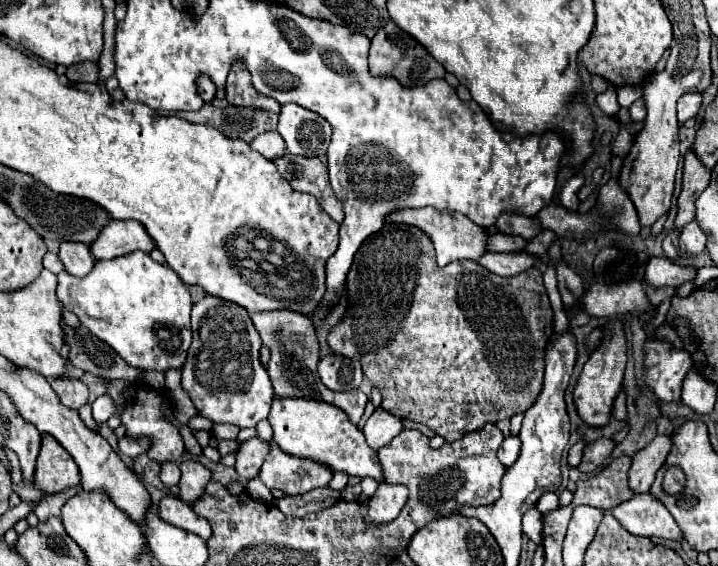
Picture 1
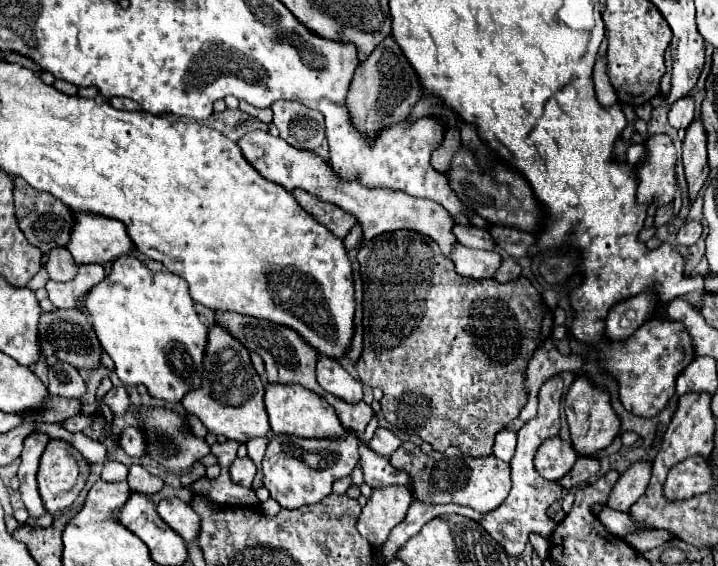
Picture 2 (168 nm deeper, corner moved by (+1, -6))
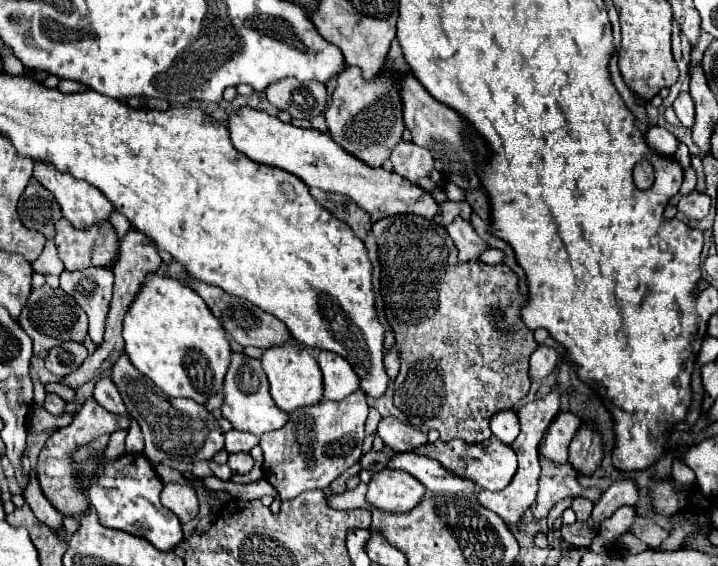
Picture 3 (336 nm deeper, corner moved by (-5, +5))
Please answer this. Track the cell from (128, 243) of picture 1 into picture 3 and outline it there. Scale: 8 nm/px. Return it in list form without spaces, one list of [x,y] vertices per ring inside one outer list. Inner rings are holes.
[[[36,162],[34,164],[34,178],[42,182],[42,186],[46,186],[58,200],[58,204],[62,206],[62,214],[66,220],[70,220],[70,224],[78,230],[84,230],[84,228],[90,228],[94,224],[100,224],[100,222],[108,222],[112,212],[114,212],[114,206],[110,204],[110,200],[94,186],[90,186],[88,182],[82,182],[82,180],[74,180],[70,174],[62,174],[62,172],[56,172],[52,166],[48,164],[40,164]]]

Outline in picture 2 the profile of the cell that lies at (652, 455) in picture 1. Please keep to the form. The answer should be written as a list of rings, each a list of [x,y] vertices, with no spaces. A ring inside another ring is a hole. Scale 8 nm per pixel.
[[[646,461],[634,463],[626,473],[620,475],[618,483],[612,487],[606,507],[614,511],[628,511],[640,499],[640,495],[644,495],[648,479],[650,479],[650,463]]]

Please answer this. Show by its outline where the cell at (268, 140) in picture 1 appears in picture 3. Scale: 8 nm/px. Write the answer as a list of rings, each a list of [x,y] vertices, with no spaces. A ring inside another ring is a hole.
[[[240,108],[234,112],[228,120],[228,128],[234,146],[250,160],[286,170],[298,176],[310,188],[316,186],[324,192],[338,192],[348,196],[370,214],[372,222],[396,214],[418,214],[428,220],[438,216],[438,202],[422,186],[412,184],[396,172],[386,172],[384,168],[370,168],[368,164],[362,164],[362,160],[350,156],[344,148],[340,148],[340,144],[334,144],[328,134],[284,124],[274,116],[252,108]]]

